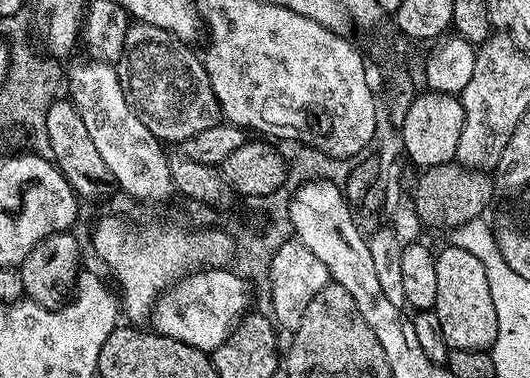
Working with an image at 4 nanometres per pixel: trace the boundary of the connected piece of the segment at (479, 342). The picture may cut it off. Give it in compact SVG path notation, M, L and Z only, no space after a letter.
M469 247L446 248L437 253L436 266L436 302L432 311L440 318L446 343L451 349L464 350L493 349L494 339L498 337L496 306L492 302L492 290L486 277L486 263Z

